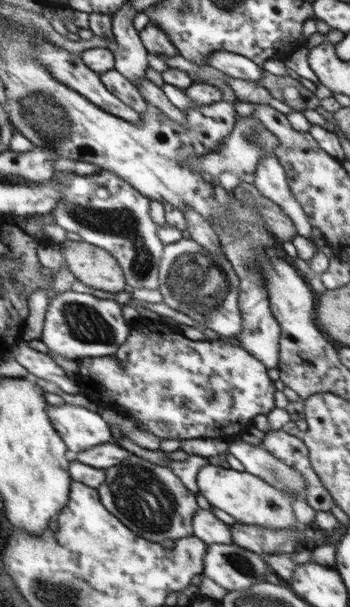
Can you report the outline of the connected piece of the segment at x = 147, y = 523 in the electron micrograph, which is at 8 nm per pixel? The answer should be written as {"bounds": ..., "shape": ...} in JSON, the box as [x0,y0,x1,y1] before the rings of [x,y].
{"bounds":[98,453,200,543],"shape":[[[129,453],[124,461],[121,461],[117,466],[105,469],[105,472],[106,479],[98,488],[101,502],[106,510],[125,524],[129,530],[149,542],[158,543],[167,540],[167,538],[177,540],[193,535],[191,521],[193,521],[193,515],[200,509],[197,505],[196,494],[192,493],[169,467],[157,465],[135,453]]]}

